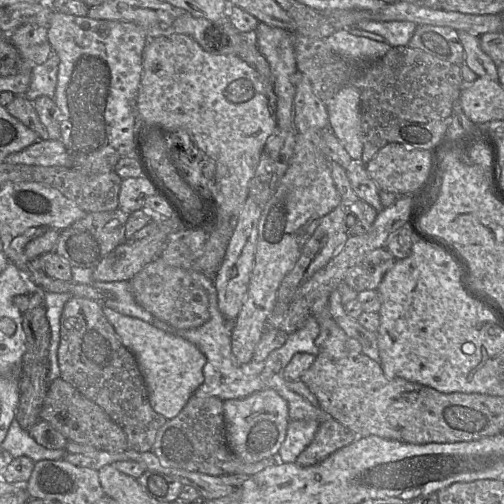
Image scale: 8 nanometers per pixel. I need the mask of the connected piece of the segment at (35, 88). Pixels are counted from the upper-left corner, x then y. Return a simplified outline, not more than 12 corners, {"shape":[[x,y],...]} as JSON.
{"shape":[[53,50],[43,64],[34,65],[29,89],[33,101],[53,99],[60,58]]}

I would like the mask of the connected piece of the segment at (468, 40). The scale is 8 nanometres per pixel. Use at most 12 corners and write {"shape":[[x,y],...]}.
{"shape":[[457,31],[463,64],[478,77],[498,81],[497,64],[478,37]]}

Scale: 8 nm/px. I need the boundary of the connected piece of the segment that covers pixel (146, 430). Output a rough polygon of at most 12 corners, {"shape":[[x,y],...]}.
{"shape":[[101,303],[60,320],[60,378],[152,451],[168,419]]}

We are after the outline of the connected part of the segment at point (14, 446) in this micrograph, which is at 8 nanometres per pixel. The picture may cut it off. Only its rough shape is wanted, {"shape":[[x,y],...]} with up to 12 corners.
{"shape":[[12,421],[1,446],[14,459],[64,459],[65,449],[37,444]]}

